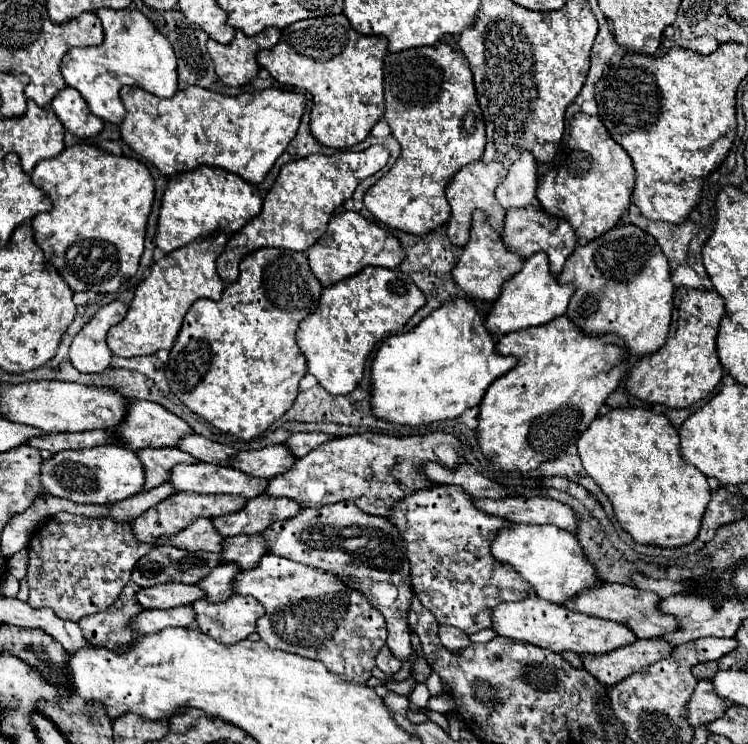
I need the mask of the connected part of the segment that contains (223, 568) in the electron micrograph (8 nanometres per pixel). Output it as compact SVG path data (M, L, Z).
M226 563L226 565L218 565L214 567L214 571L210 571L210 575L206 579L202 579L202 583L198 583L200 589L204 589L204 597L210 603L220 603L226 601L232 595L232 579L240 569L234 563Z

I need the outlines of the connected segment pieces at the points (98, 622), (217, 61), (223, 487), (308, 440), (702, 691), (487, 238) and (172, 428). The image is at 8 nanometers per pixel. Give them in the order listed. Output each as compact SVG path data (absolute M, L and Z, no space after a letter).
M130 581L122 589L122 595L116 599L116 603L112 607L108 607L106 611L86 615L80 619L78 625L82 627L82 633L88 643L118 647L116 643L124 645L124 643L130 643L134 637L138 637L138 633L132 633L128 629L130 619L142 611L142 607L134 599L134 595L136 595L134 585L136 583Z
M236 31L234 41L228 45L208 39L208 53L222 83L240 87L256 77L260 69L256 63L256 53L262 49L258 41L260 37L246 37L242 31Z
M178 463L170 471L170 485L176 491L196 491L196 493L234 493L246 499L258 497L266 479L244 475L226 465L210 463Z
M294 433L284 445L290 449L290 453L294 457L304 457L308 451L316 449L318 445L326 443L328 439L332 439L332 435L324 435L324 433Z
M698 681L692 699L686 705L686 719L692 727L706 725L712 719L718 719L718 715L722 715L730 705L732 703L714 693L710 681Z
M474 211L472 215L472 231L470 231L470 241L464 247L464 253L460 255L458 263L454 265L452 277L454 281L460 285L460 289L464 293L468 293L468 297L476 299L476 301L496 301L502 289L502 283L512 277L516 271L522 269L522 259L514 253L510 253L500 239L500 233L496 233L490 223L486 221L482 211Z
M138 399L128 403L128 415L112 431L132 451L144 447L176 447L182 435L192 433L186 421L162 405Z

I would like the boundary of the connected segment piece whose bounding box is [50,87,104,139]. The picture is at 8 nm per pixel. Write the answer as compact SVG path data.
M64 87L50 103L52 111L56 113L56 117L62 121L64 129L70 131L72 135L86 139L86 137L94 137L100 133L102 129L102 119L98 119L86 105L86 101L82 99L82 95L78 95L78 91L74 91L72 87Z

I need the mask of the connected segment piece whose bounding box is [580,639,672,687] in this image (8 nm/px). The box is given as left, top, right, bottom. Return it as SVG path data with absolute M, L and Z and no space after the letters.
M638 639L604 655L580 655L582 667L600 683L612 687L628 675L670 655L672 647L662 639Z

